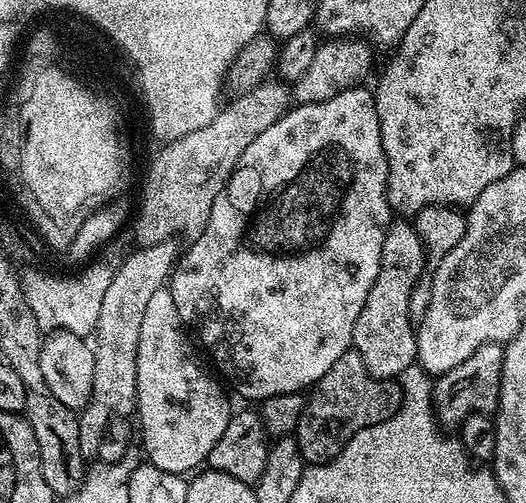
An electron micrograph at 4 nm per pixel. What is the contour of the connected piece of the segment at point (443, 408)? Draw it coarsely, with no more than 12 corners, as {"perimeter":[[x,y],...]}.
{"perimeter":[[487,343],[435,380],[437,424],[495,412],[504,347]]}

